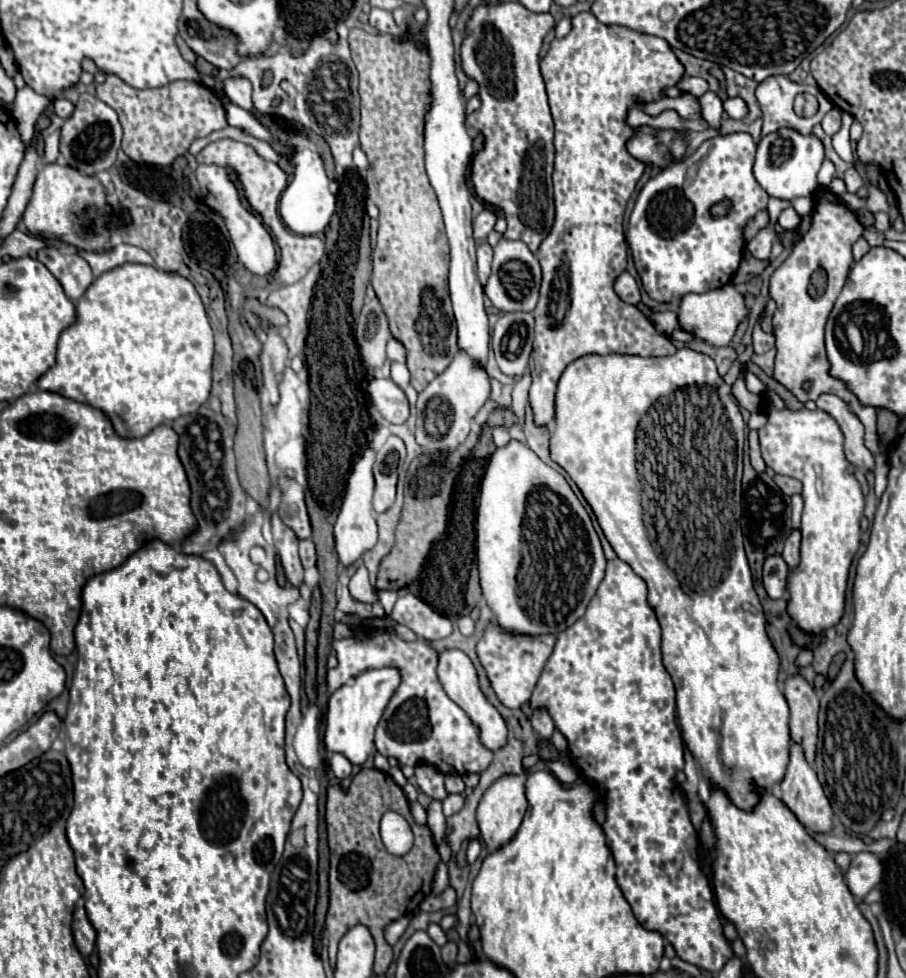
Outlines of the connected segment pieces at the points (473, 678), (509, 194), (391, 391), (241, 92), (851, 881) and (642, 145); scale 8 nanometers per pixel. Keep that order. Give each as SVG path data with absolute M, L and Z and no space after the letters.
M453 649L453 651L441 651L437 673L439 673L439 681L443 683L445 693L467 713L467 717L479 729L479 741L483 743L483 747L487 747L493 753L499 751L499 749L503 749L507 745L507 723L501 717L501 713L489 703L489 699L485 697L485 693L481 691L479 677L477 677L477 671L475 671L471 659L463 651L457 651L457 649Z
M501 1L501 3L481 3L473 9L467 27L465 39L461 43L461 67L463 73L477 81L479 85L479 99L481 107L467 117L467 125L479 129L485 137L483 149L473 155L469 167L469 181L473 185L475 195L499 207L507 219L507 231L503 233L505 239L519 239L527 243L527 247L535 253L543 235L551 229L555 219L553 209L553 119L549 113L547 91L543 77L539 73L539 51L543 37L553 29L555 21L549 13L533 13L525 9L517 1Z
M371 379L367 391L369 391L369 397L371 397L371 405L389 423L403 425L409 419L411 409L409 409L407 395L391 379Z
M227 77L223 81L225 95L239 107L247 109L249 113L255 113L253 103L251 103L251 81L243 77Z
M875 853L853 855L851 867L845 873L845 881L857 899L863 899L883 879L883 861Z
M639 127L637 135L629 139L627 151L641 159L647 165L665 167L665 151L671 151L675 159L681 159L685 153L685 143L677 135L677 131L659 131L651 127Z

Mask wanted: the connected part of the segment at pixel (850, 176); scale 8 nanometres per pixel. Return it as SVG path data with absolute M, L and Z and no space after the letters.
M851 167L851 169L847 169L847 171L845 171L843 181L845 181L845 187L847 187L847 191L849 191L849 193L857 193L857 189L863 185L863 179L859 177L859 173L857 173L857 169L855 169L855 167Z

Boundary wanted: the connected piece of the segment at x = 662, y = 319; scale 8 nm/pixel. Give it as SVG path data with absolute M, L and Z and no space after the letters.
M665 311L665 313L653 313L651 315L651 321L655 323L655 329L663 335L671 335L673 329L677 329L679 325L679 319L677 319L677 313L675 311Z

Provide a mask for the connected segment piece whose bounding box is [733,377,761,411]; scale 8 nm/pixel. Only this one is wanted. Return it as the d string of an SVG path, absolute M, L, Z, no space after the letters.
M739 377L739 379L735 381L735 385L733 385L733 395L735 395L735 399L739 401L739 405L743 405L747 411L755 411L755 409L761 405L759 395L749 393L747 387L745 387L745 381L743 381L741 377Z

